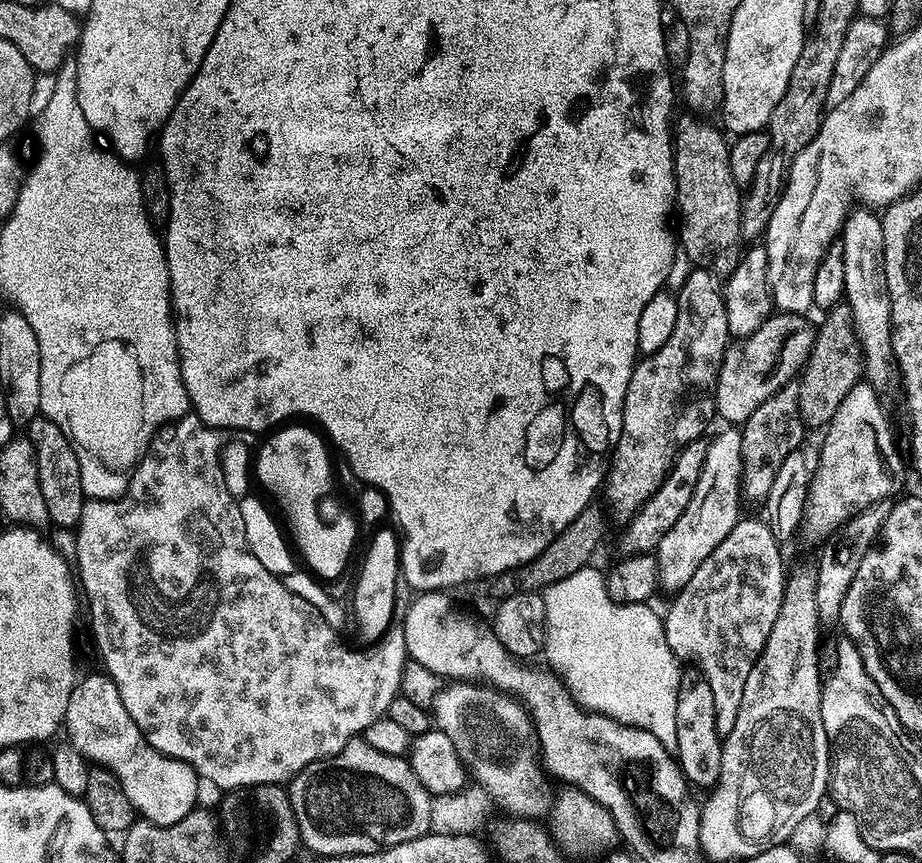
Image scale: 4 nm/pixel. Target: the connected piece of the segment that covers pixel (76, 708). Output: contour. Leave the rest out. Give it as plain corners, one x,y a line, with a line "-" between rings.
106,674
99,675
81,675
76,681
62,725
63,731
68,731
67,743
77,748
84,759
93,765
112,771
129,802
143,819
162,826
182,822
182,818
197,807
199,800
196,799
202,787
200,777
186,762
170,758
146,742
134,718
126,714
126,706
122,706
122,694
118,694
116,683

